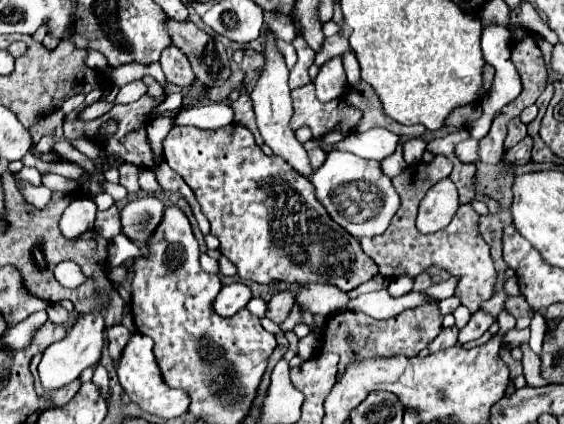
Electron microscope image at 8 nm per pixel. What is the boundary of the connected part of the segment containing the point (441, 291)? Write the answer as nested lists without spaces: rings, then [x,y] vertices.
[[[450,277],[450,279],[448,279],[448,281],[444,281],[444,283],[432,285],[432,287],[428,287],[428,289],[426,289],[426,293],[428,293],[428,295],[432,295],[432,297],[436,297],[438,301],[440,301],[440,299],[446,299],[446,297],[454,295],[456,279],[458,279],[458,277]]]

